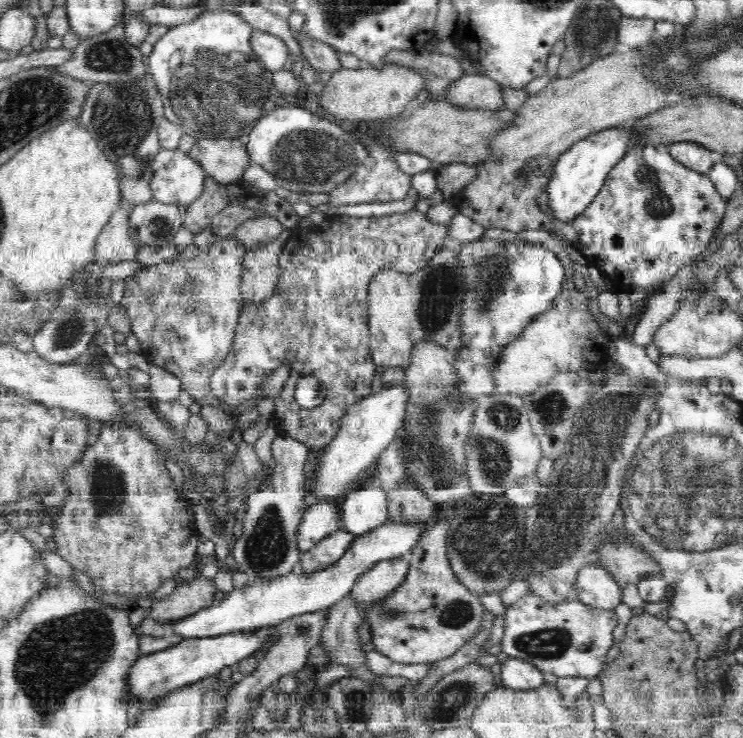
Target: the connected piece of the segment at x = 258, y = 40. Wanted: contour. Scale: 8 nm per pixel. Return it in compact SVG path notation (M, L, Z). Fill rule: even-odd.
M254 30L249 39L252 52L268 70L276 72L289 66L288 47L281 38Z

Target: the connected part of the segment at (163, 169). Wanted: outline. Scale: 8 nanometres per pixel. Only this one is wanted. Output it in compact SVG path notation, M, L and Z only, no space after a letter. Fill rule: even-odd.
M160 149L152 160L152 176L149 179L149 187L154 199L164 204L176 204L188 206L204 192L204 180L206 173L198 161L190 157L189 153L180 149L166 150Z

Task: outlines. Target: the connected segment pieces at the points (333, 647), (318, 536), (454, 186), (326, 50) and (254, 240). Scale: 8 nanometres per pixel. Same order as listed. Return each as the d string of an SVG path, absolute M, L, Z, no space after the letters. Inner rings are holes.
M346 596L342 606L329 607L326 615L326 624L323 626L319 642L326 645L330 657L336 666L347 666L349 676L361 678L369 684L376 680L376 673L366 665L366 650L360 652L357 640L357 626L362 616L352 602L352 596Z
M325 502L307 507L298 528L299 551L308 552L338 528L340 528L340 514L336 505Z
M441 163L434 168L434 171L436 173L438 189L442 191L445 200L450 200L463 186L472 182L477 175L476 169L473 165L467 165L464 163Z
M293 31L293 35L298 39L298 44L305 58L314 70L318 72L330 72L330 74L342 69L336 49L330 45L321 44L316 40L307 40L300 31Z
M256 217L245 220L230 235L248 248L270 244L284 230L279 219L274 217Z

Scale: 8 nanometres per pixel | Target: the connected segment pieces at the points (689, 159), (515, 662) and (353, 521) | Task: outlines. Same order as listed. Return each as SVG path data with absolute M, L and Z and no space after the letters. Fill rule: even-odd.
M694 142L670 143L668 150L672 158L700 173L707 173L713 164L722 162L723 156L721 152L710 150Z
M507 658L502 663L498 682L516 690L530 690L545 683L543 672L520 658Z
M372 480L364 488L353 487L346 493L341 513L345 532L356 536L370 532L389 520L387 492L378 480Z

